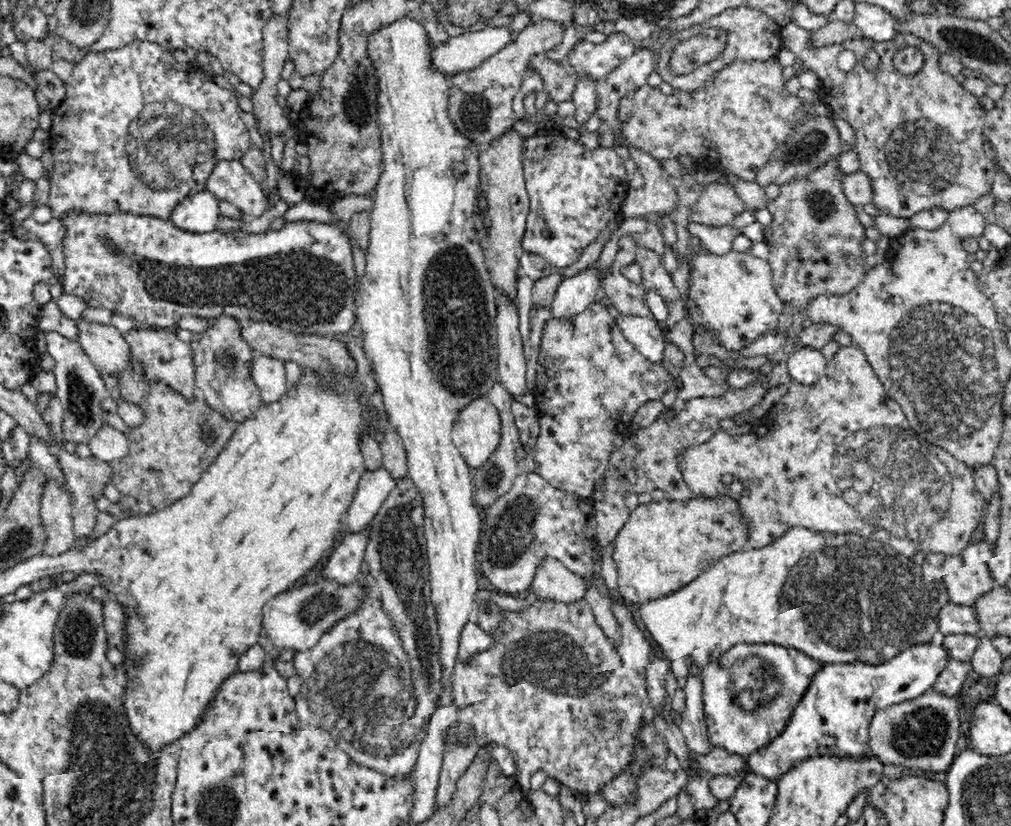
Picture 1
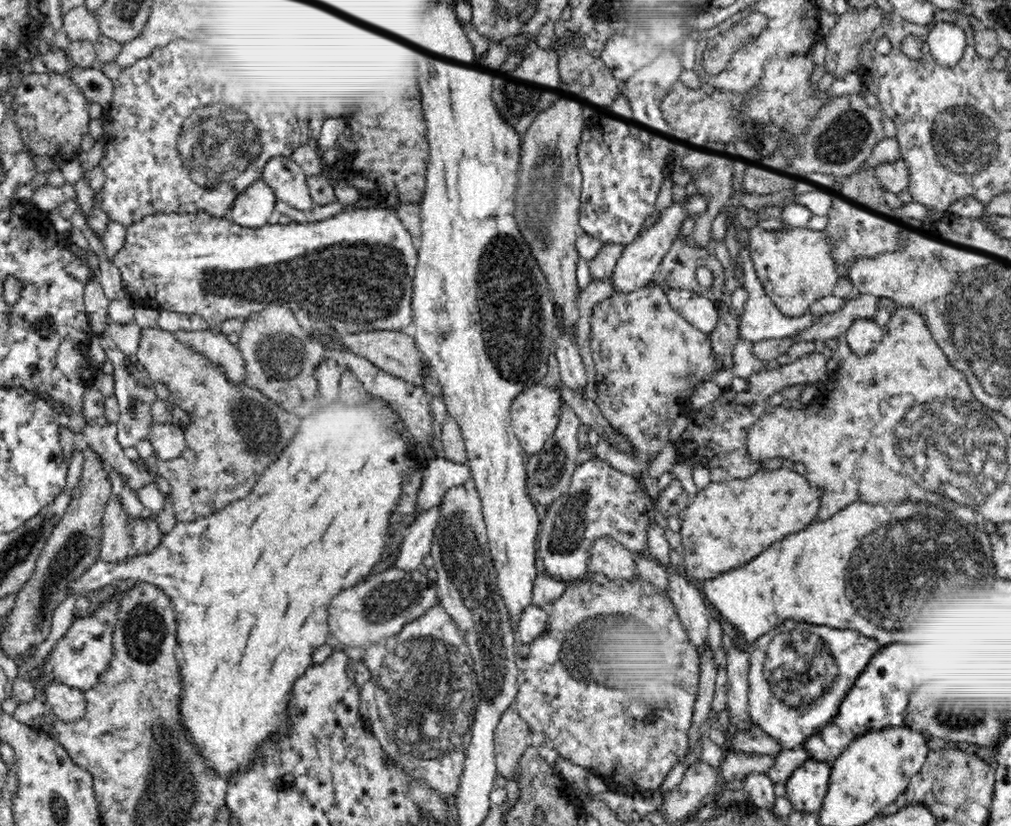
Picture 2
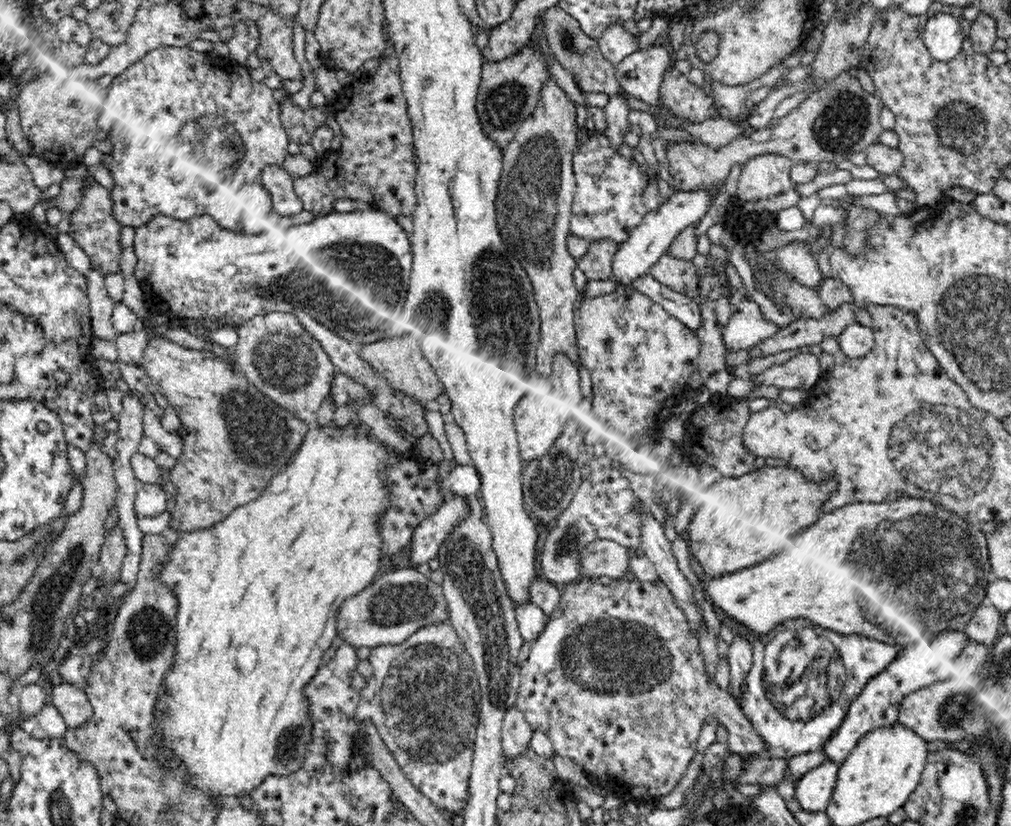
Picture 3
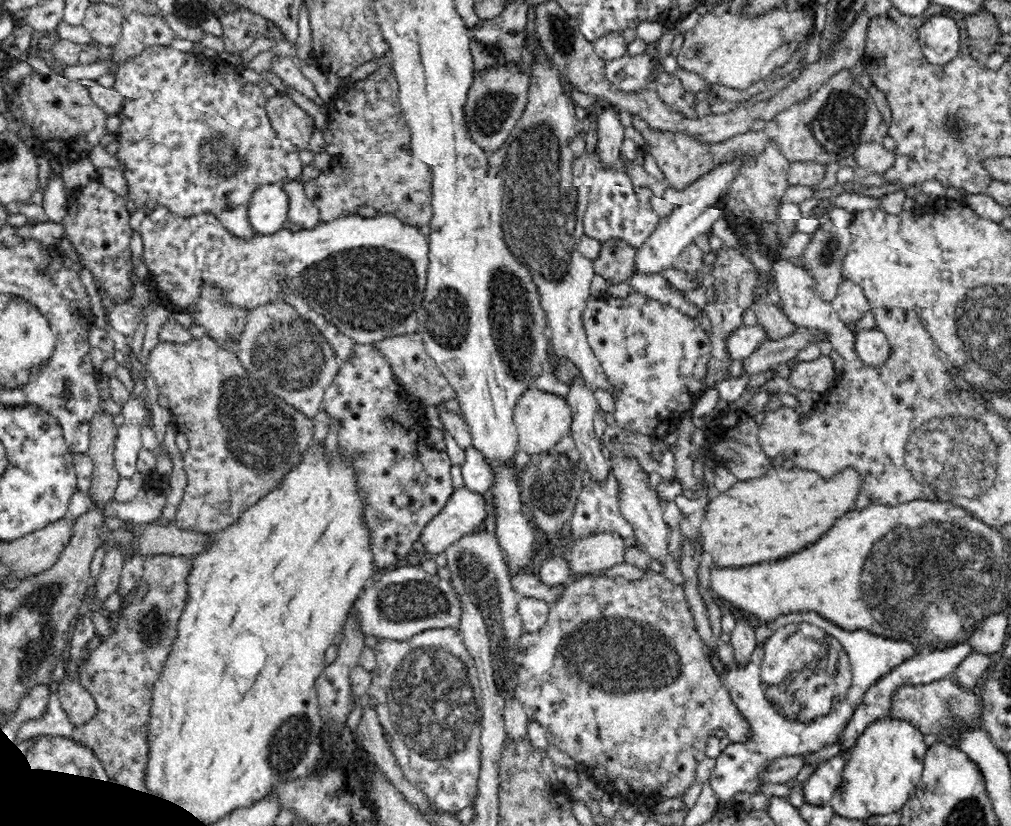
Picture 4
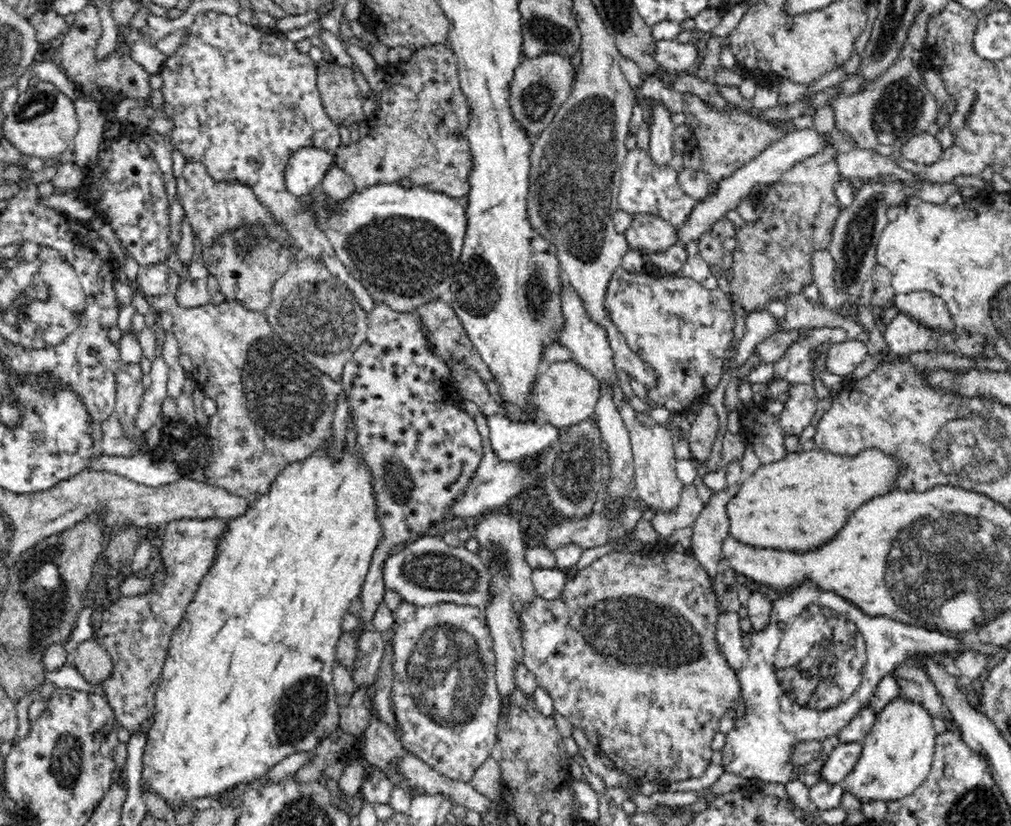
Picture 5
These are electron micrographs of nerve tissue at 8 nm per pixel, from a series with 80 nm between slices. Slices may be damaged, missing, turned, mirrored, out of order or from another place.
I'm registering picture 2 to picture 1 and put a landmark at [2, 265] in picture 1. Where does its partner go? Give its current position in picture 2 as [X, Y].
[54, 273]

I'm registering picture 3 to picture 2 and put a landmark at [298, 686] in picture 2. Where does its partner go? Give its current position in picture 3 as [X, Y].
[303, 691]

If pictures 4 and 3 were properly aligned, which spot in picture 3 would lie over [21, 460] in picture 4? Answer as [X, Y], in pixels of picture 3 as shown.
[17, 462]

